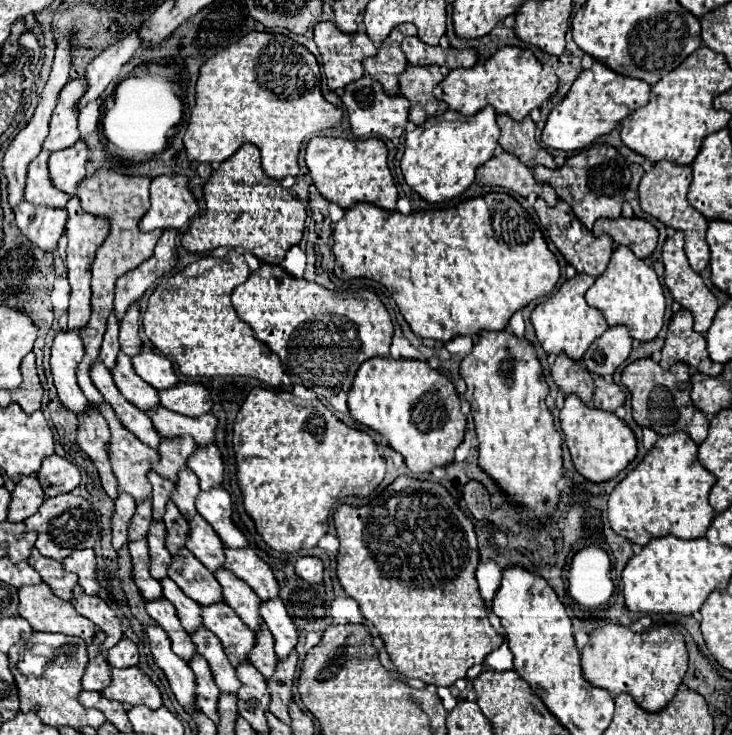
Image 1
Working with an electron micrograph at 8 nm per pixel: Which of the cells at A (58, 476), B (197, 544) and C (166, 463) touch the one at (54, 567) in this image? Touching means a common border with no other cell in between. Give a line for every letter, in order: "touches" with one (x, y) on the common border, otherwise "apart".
A: apart
B: apart
C: apart

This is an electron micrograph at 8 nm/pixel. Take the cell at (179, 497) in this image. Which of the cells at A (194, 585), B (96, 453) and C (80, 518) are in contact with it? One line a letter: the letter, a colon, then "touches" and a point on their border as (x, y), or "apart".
A: apart
B: apart
C: apart

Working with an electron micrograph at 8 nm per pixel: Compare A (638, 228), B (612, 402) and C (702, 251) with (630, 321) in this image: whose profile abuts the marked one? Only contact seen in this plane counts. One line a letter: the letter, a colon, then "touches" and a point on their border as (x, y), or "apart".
A: touches (630, 250)
B: apart
C: apart

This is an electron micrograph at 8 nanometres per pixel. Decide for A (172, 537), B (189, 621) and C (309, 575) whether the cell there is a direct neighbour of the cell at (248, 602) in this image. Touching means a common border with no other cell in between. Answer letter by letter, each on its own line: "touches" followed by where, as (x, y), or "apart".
A: apart
B: apart
C: apart

